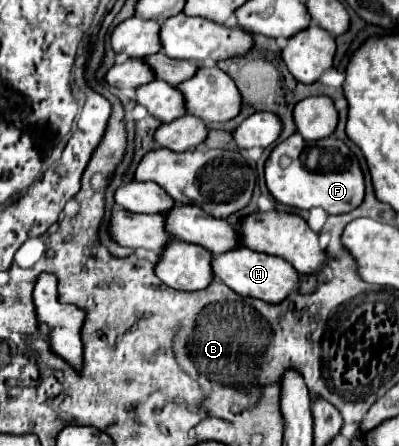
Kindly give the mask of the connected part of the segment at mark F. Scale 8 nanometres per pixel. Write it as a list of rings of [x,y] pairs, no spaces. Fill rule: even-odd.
[[[292,134],[270,152],[264,164],[264,176],[270,194],[280,204],[298,210],[310,210],[314,206],[320,206],[328,214],[344,214],[354,210],[364,198],[364,176],[358,158],[348,150],[342,140],[332,136],[316,142],[306,142],[300,134]],[[284,154],[292,158],[290,166],[286,168],[282,168],[278,162]]]

